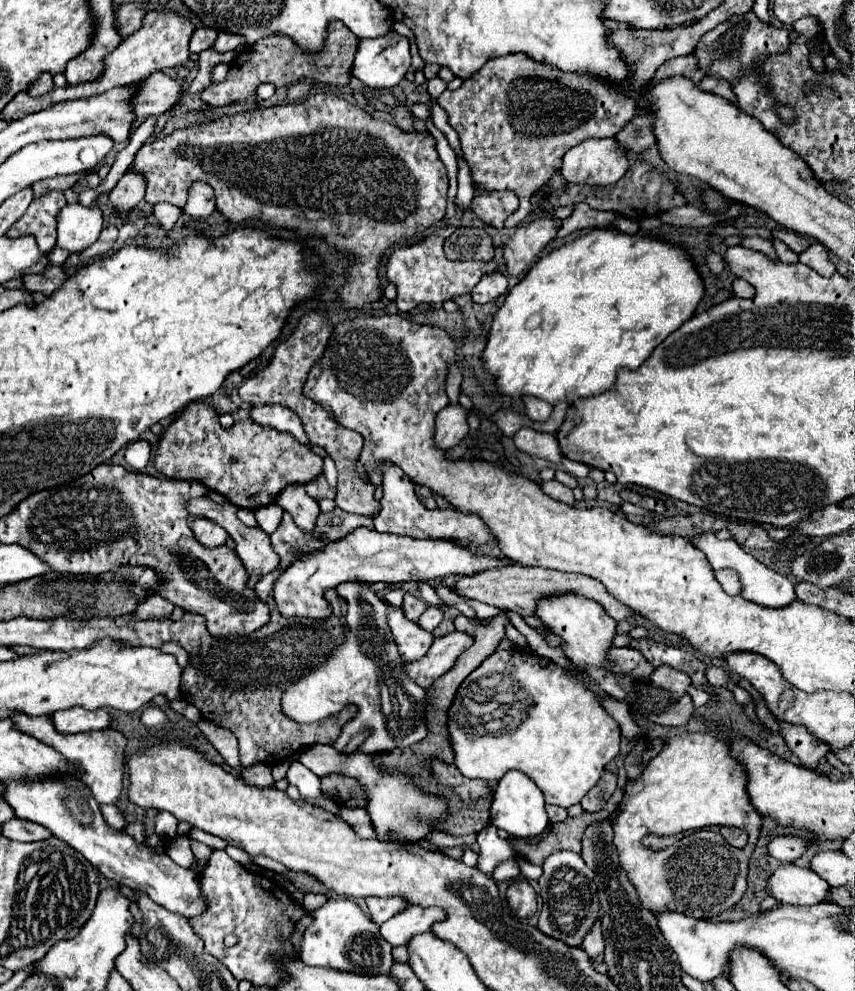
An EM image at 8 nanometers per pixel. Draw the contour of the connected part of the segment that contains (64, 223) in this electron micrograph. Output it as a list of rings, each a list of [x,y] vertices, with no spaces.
[[[67,203],[57,215],[57,245],[69,253],[79,253],[97,241],[101,229],[103,211],[99,207]]]

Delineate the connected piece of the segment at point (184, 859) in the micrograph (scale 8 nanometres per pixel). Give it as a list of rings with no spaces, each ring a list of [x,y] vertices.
[[[175,837],[173,841],[167,843],[167,855],[181,867],[191,867],[193,865],[193,853],[191,853],[191,843],[187,837]]]

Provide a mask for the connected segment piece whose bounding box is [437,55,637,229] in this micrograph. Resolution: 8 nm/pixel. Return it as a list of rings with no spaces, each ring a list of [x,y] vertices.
[[[505,55],[491,59],[479,73],[463,81],[455,91],[445,89],[437,103],[447,111],[449,125],[459,133],[463,157],[471,167],[471,179],[477,193],[513,191],[519,197],[519,209],[505,219],[505,227],[517,227],[531,213],[533,193],[545,185],[561,167],[563,155],[579,141],[591,137],[615,137],[635,117],[635,97],[613,89],[611,85],[579,73],[563,73],[551,65],[531,61],[527,55]]]

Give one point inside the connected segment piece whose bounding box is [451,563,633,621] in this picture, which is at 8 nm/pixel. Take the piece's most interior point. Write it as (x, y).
(515, 587)

